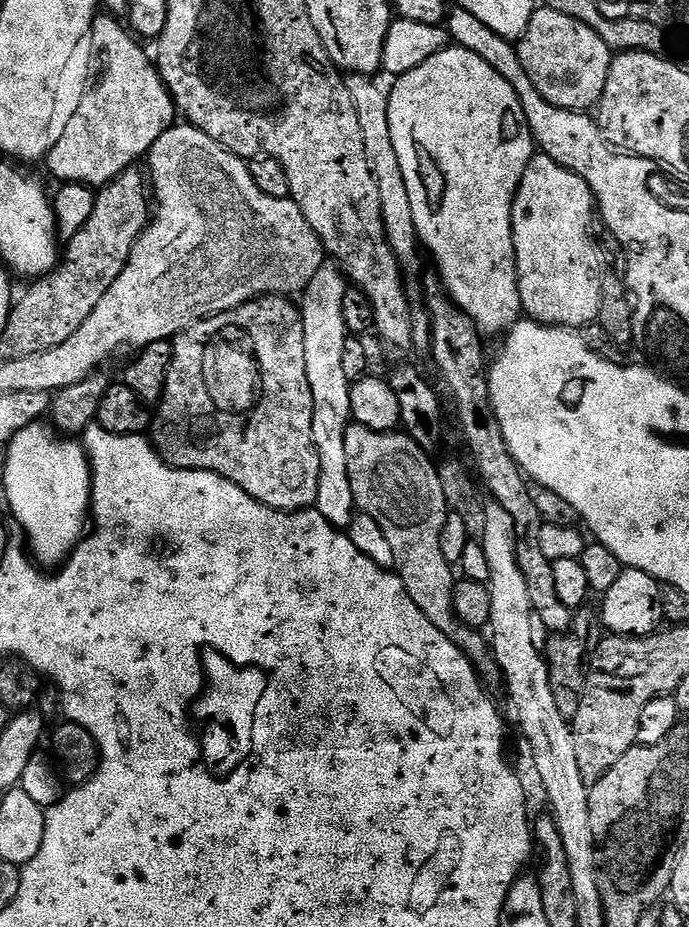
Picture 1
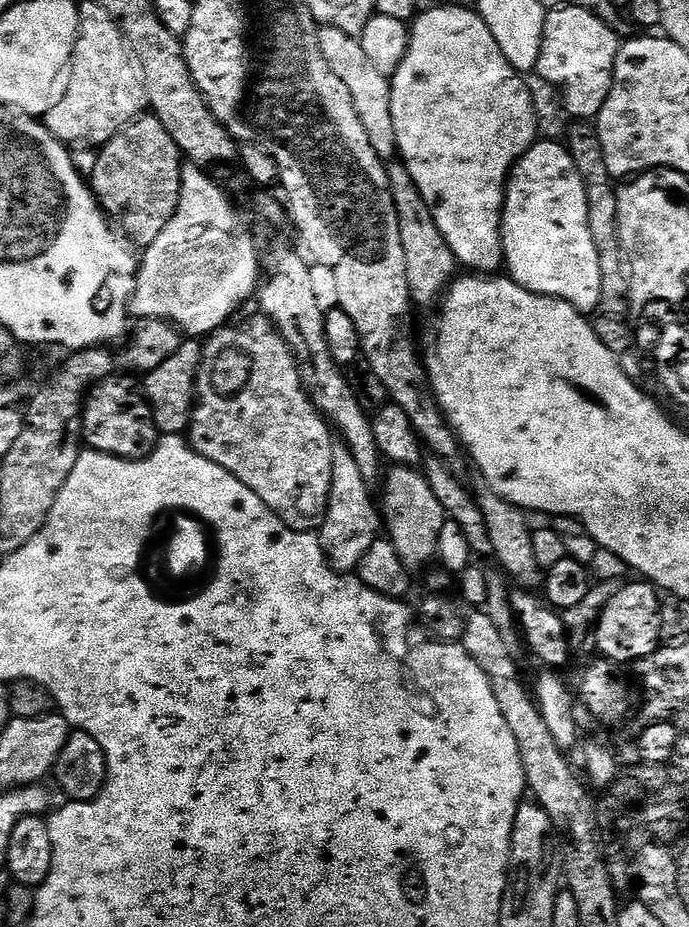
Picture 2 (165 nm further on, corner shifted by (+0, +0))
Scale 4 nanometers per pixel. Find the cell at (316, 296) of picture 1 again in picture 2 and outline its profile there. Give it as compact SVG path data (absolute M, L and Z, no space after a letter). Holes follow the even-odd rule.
M333 447L332 450L332 481L328 506L324 510L318 524L320 545L326 554L328 564L335 572L352 574L357 571L363 555L370 550L382 532L382 516L377 505L372 504L372 496L368 493L369 483L358 470L358 464L348 448Z

